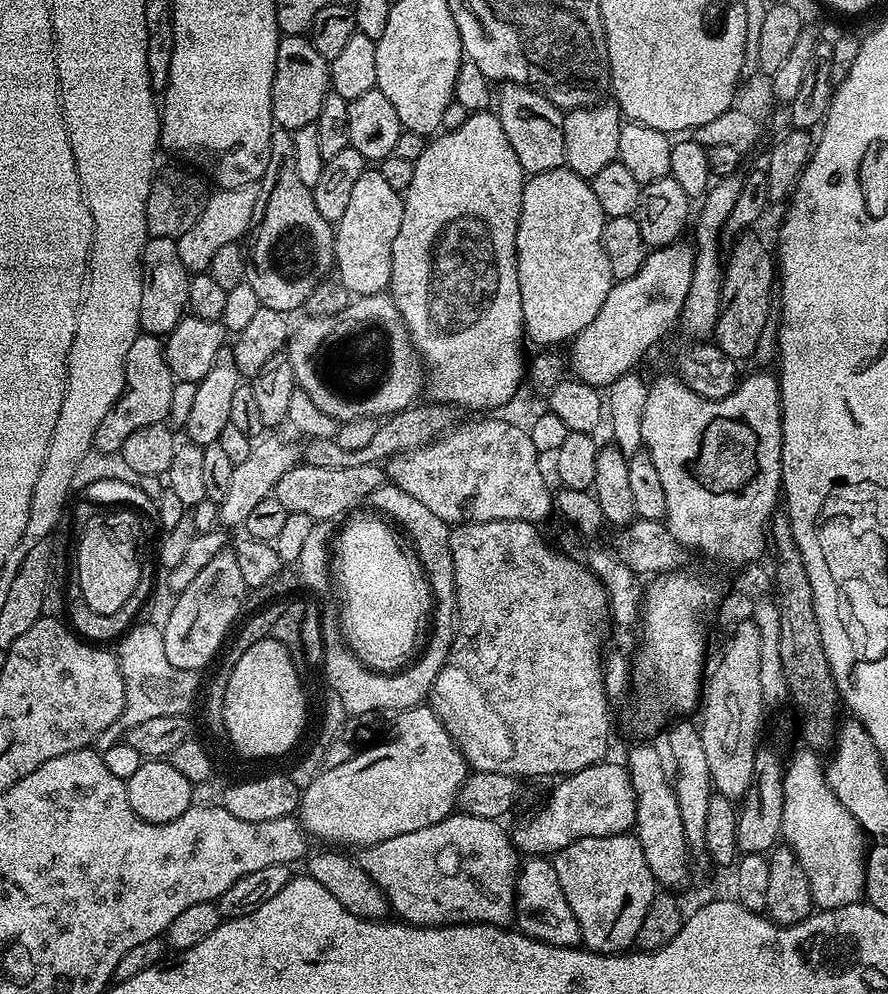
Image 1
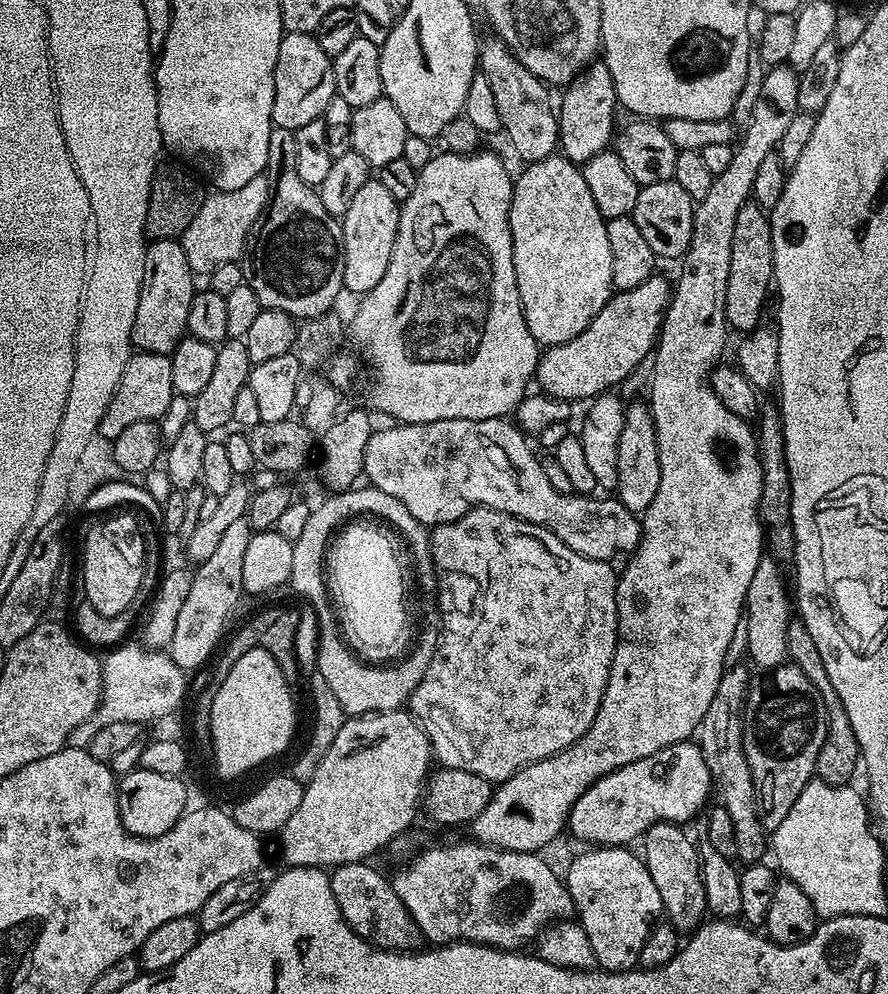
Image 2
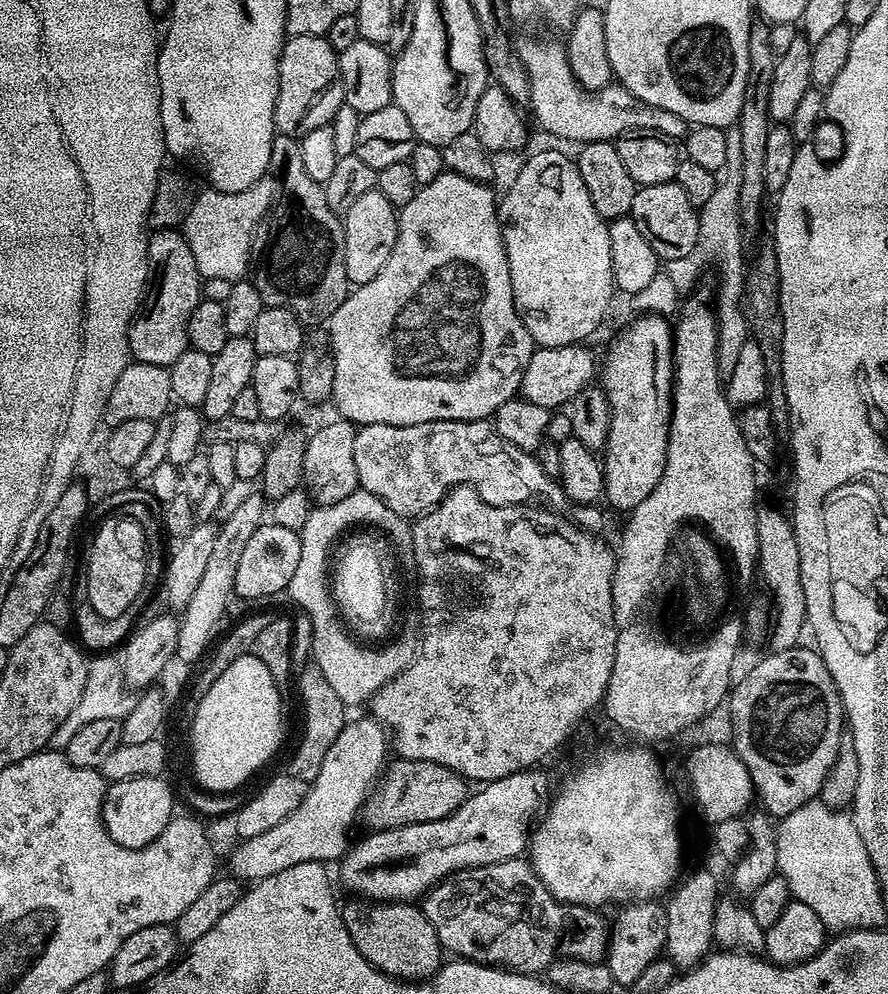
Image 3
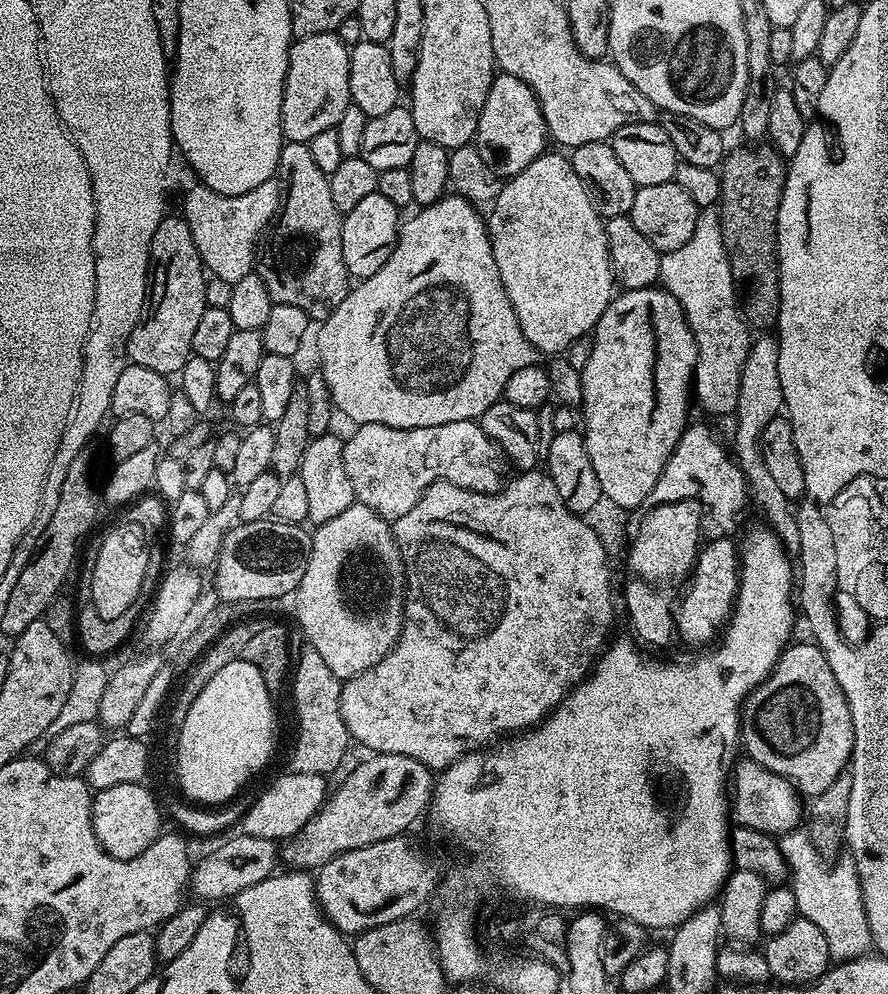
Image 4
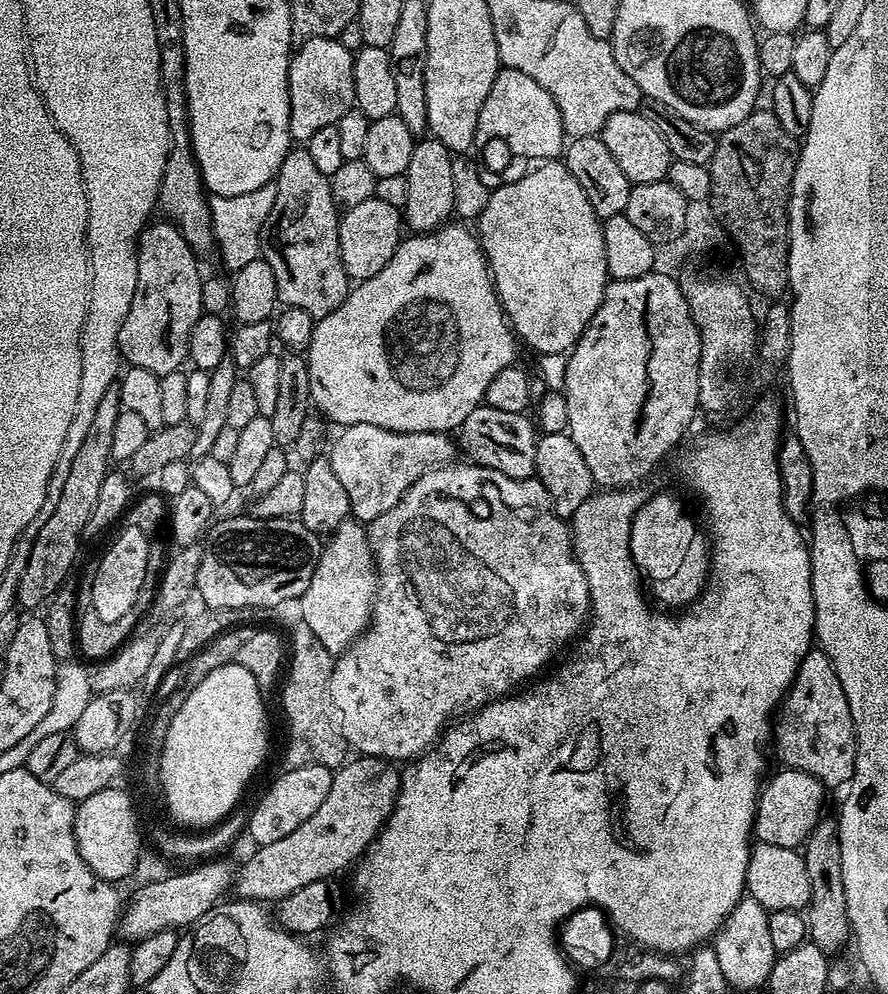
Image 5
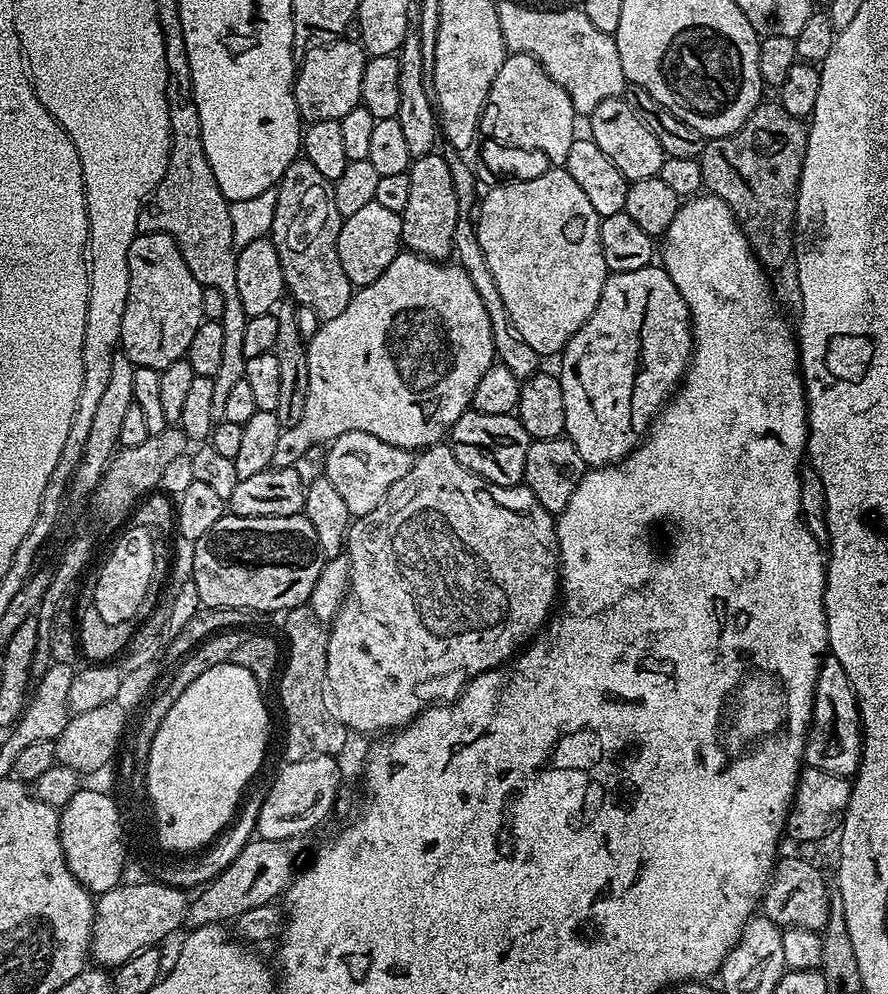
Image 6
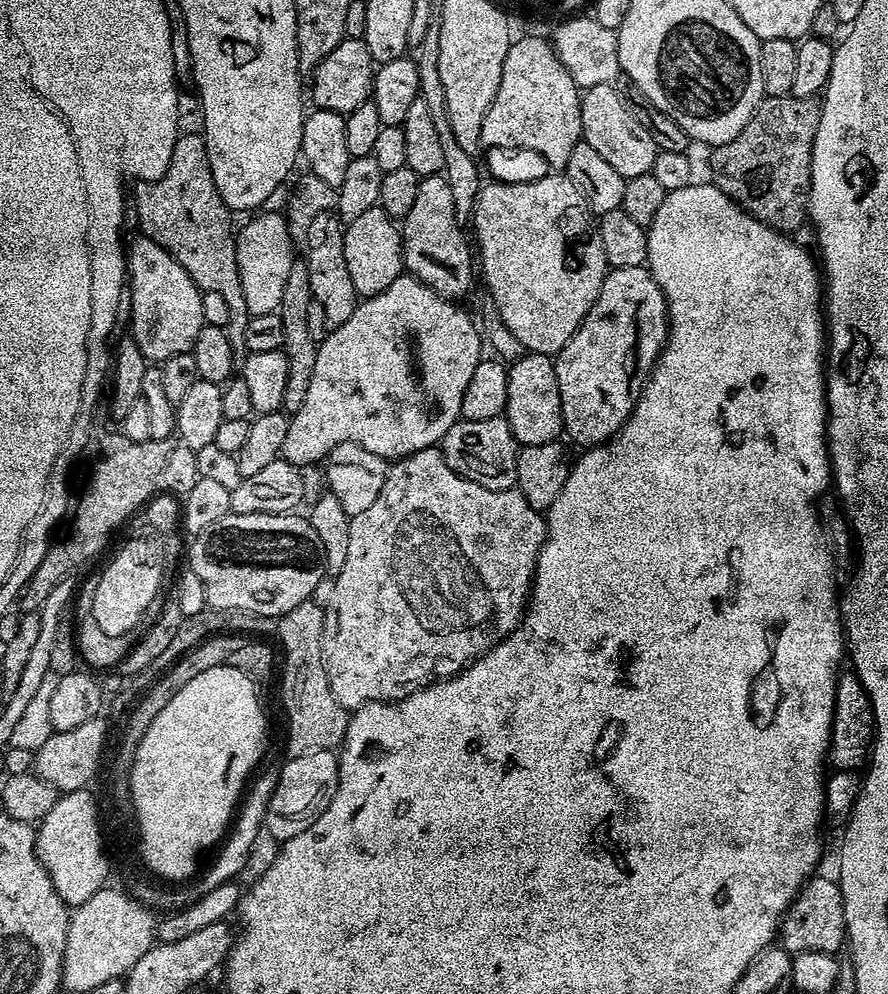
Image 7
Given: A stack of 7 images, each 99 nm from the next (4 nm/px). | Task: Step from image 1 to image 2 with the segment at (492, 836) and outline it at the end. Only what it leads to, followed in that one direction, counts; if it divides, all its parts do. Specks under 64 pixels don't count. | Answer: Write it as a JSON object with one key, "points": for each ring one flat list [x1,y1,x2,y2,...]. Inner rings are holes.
{"points":[[467,838,468,840,460,840,457,844,436,844,433,848,424,848,409,864,404,864,396,873,391,873,390,879,394,890,398,894,398,898,402,898,402,902,406,906,406,910,410,910,410,914,414,918,414,922,420,927,421,937,429,945,439,946,441,944,454,944,457,942,467,942,470,944,488,944,492,948,502,948,505,950,520,950,525,946,531,945,539,936,540,931,545,926,556,920,566,920,573,915,574,905,572,896,568,892,567,883,563,879,556,877,556,872,543,860,543,855,534,852,511,852,510,850,501,850,494,848,491,844,481,844,475,838]]}

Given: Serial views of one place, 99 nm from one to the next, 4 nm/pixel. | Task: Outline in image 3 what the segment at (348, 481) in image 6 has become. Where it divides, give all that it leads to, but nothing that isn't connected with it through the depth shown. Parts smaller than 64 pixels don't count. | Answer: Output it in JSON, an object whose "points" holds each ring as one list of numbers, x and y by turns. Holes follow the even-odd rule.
{"points":[[435,420,434,422,418,422,414,426,390,426,389,424,366,424,357,431,354,438,354,470,358,472,358,482,361,488,365,488,370,494,374,494,378,498,382,498,382,502,386,502,386,506,390,506,390,510,394,510,400,516,405,518,415,518,423,516,430,509,435,508,453,488,467,486,476,489,476,493,483,498,487,504,494,506,502,506,508,504,527,504,529,501,536,502,541,496,545,505,551,506,553,509,563,509,566,504,564,489,553,477,546,475,538,462,534,459,533,453,518,450,518,446,514,446,514,442,506,442,506,438,502,438,497,434,495,427,488,420]]}

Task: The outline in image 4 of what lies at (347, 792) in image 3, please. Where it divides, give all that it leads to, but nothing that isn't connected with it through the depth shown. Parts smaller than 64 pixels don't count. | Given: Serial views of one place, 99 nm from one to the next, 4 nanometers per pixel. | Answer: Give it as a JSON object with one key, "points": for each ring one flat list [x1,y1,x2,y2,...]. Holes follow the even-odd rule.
{"points":[[237,834,229,835,225,844,217,846,213,852,205,854,201,860,195,861,190,877,190,892,197,901,227,902,232,897,238,895,242,890,254,886,258,882,265,880,267,876,273,875,277,871,278,864,278,844,277,841,267,840,266,838,254,838]]}

